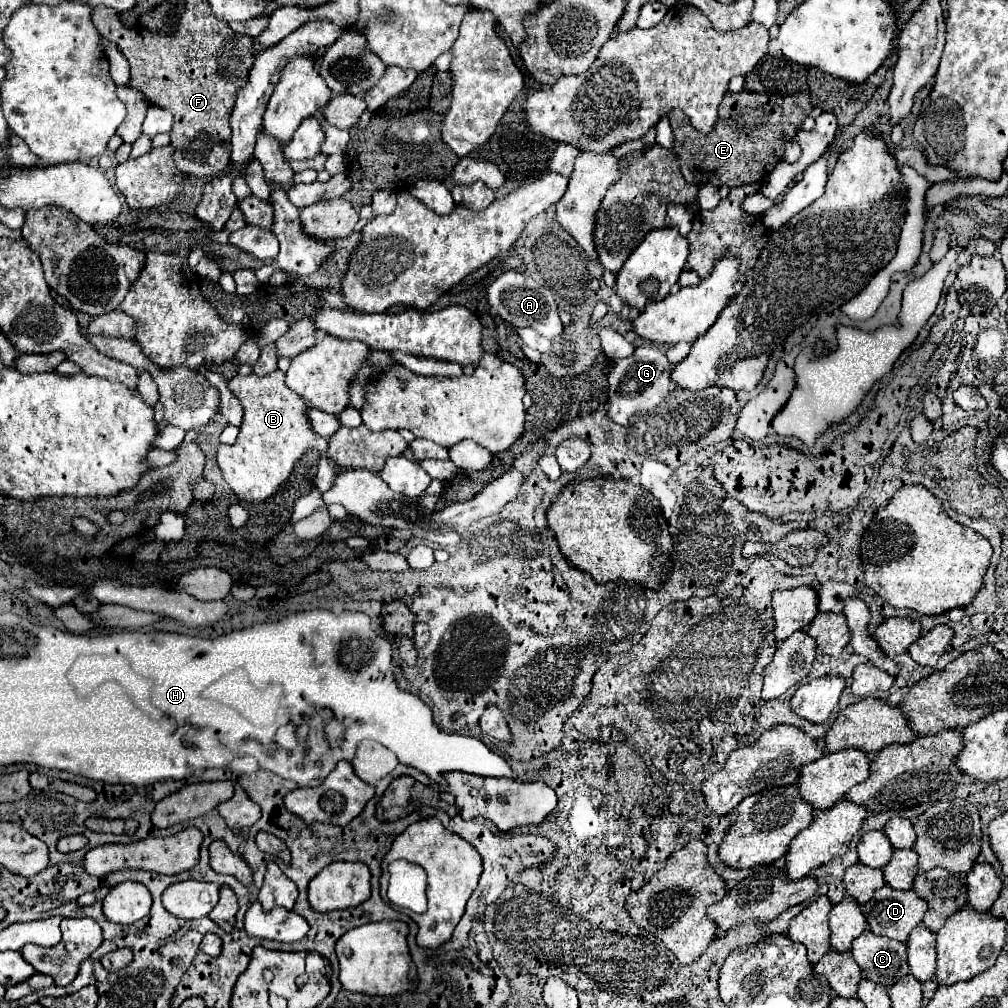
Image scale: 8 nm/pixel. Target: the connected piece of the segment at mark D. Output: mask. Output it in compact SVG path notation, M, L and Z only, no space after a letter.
M883 885L875 891L873 899L863 905L869 929L875 935L887 935L889 939L907 941L911 931L923 921L927 901L921 899L913 889L901 891Z

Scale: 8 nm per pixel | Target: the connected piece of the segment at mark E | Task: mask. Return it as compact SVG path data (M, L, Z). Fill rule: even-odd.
M745 89L739 93L727 91L719 105L719 119L709 135L697 133L681 109L669 111L667 117L675 133L673 151L679 155L685 181L695 185L713 183L715 187L737 187L767 177L783 159L785 145L795 137L811 109L813 105L807 91L791 95L761 95Z

